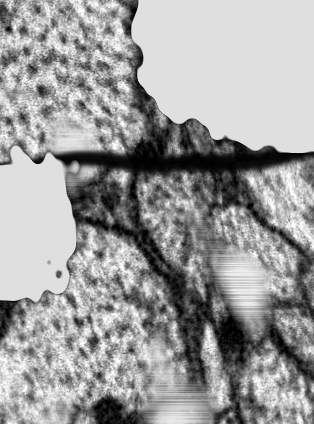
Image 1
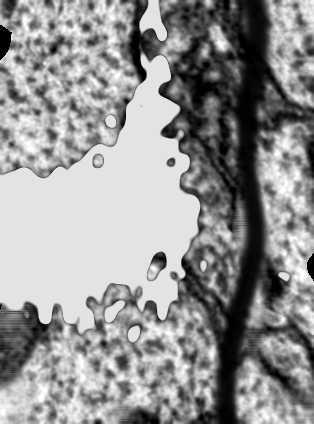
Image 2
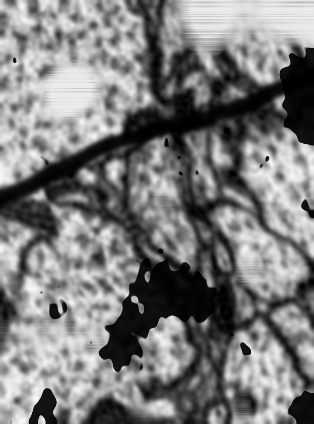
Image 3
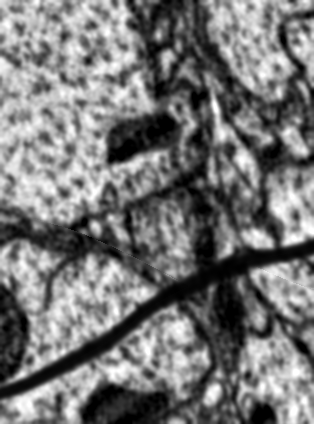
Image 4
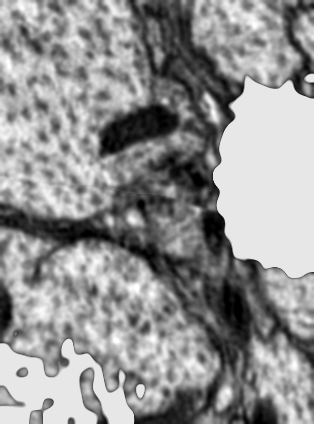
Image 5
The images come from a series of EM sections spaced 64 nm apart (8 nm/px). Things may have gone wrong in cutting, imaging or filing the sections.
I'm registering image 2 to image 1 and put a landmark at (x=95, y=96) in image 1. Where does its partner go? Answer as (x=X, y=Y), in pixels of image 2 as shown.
(x=92, y=68)

